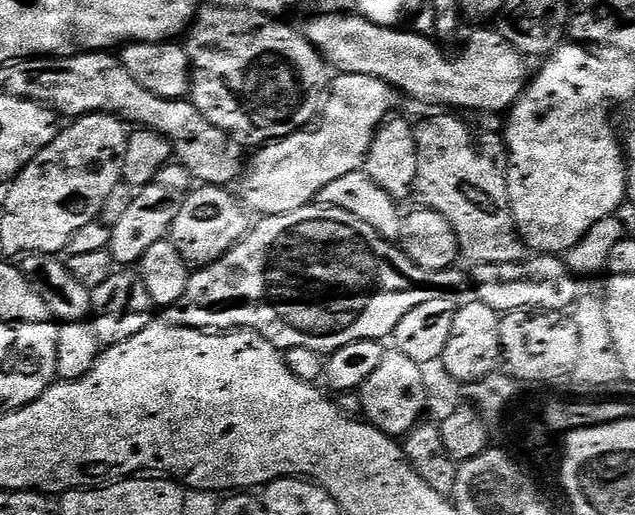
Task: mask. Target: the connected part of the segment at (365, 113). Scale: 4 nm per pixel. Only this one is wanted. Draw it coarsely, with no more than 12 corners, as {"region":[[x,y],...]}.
{"region":[[338,74],[317,123],[255,151],[247,209],[306,208],[365,165],[400,93]]}

